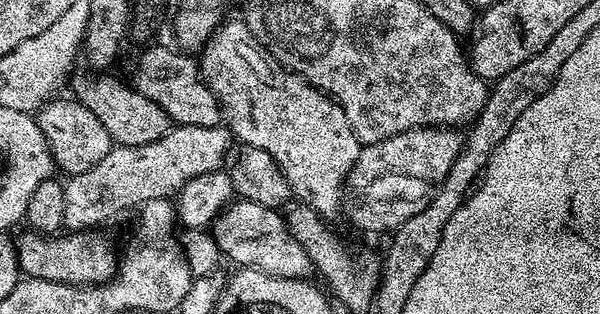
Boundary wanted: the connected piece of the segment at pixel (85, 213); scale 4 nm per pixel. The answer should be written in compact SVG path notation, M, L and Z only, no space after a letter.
M220 125L213 128L197 128L186 126L172 126L157 141L149 141L149 145L137 145L136 147L112 146L105 157L93 169L85 169L85 173L72 175L63 183L65 193L65 209L63 210L63 227L71 231L95 229L106 221L110 215L123 211L126 207L134 208L149 201L151 198L171 199L177 195L180 189L193 177L201 177L201 173L213 173L220 170L228 162L232 154L233 136L226 126Z

